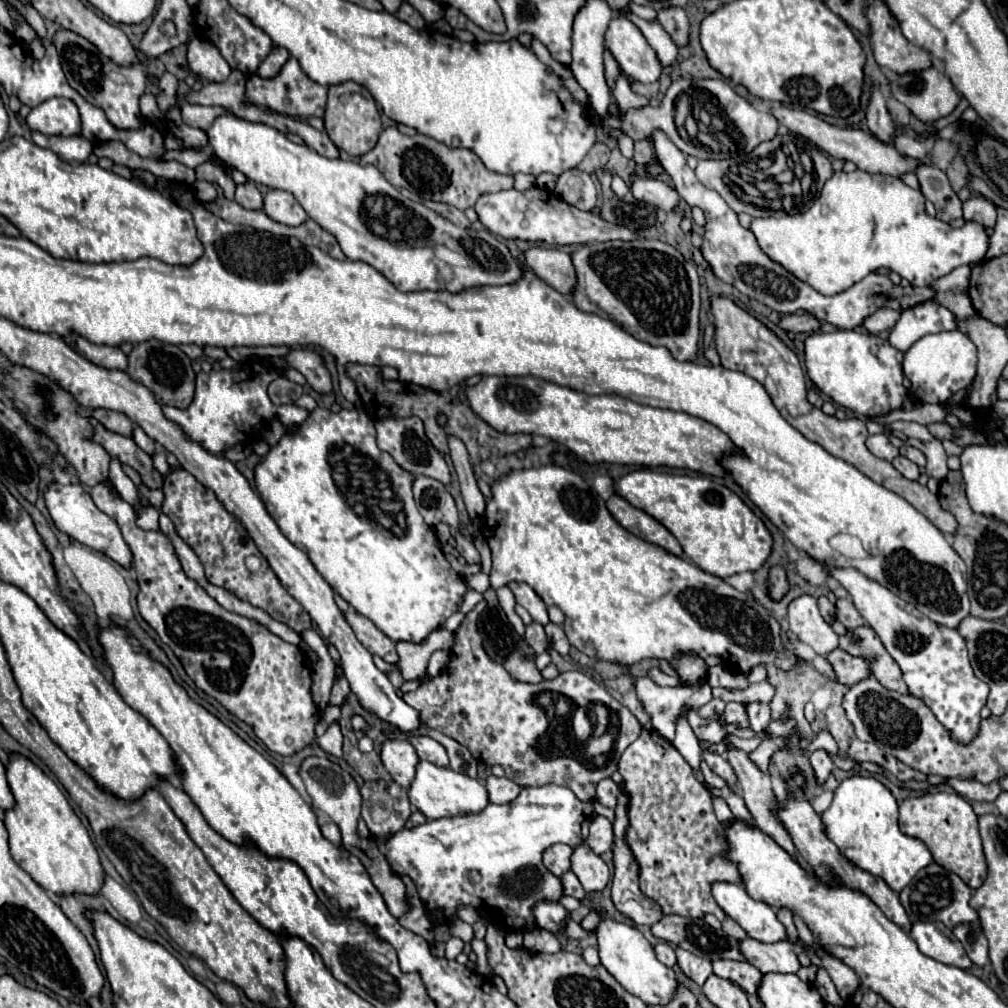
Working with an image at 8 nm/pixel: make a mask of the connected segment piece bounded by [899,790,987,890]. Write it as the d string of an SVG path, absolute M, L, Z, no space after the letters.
M941 790L925 796L909 796L899 804L899 826L905 834L923 840L931 850L933 860L939 866L955 872L969 888L975 890L983 884L987 876L987 864L977 828L977 814L963 796Z

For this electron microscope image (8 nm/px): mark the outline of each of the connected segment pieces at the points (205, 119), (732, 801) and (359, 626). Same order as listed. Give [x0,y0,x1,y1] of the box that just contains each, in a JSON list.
[[181,104,229,130],[725,792,753,824],[345,610,399,664]]

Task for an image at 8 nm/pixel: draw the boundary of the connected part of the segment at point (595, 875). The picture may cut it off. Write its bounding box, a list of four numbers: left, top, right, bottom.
[571,844,609,892]

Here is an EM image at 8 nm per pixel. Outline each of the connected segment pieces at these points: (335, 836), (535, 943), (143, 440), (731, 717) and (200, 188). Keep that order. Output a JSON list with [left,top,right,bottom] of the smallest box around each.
[[321,822,341,846],[523,928,561,954],[133,426,155,456],[725,702,749,726],[193,180,217,202]]

